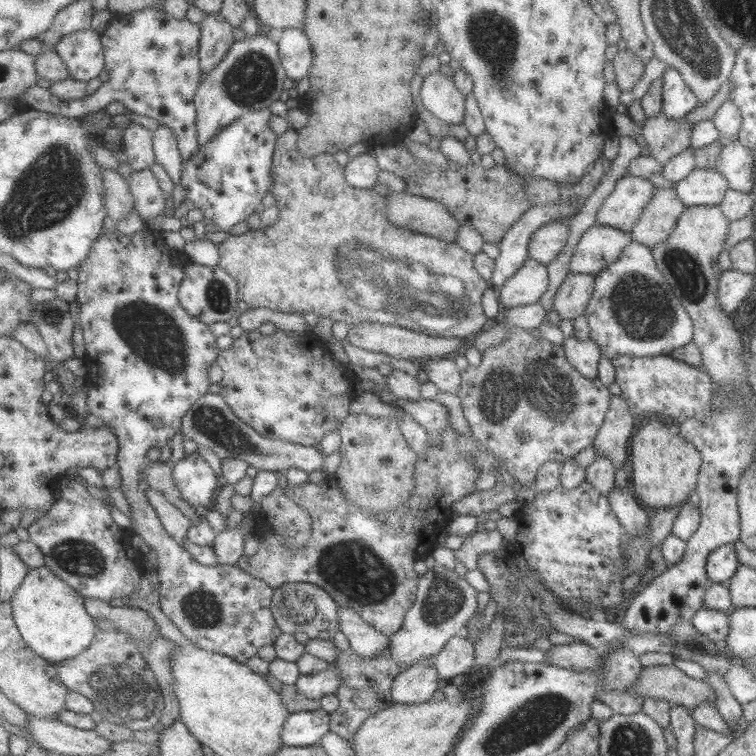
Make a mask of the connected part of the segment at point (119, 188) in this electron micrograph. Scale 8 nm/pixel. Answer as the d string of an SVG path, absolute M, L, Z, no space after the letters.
M105 169L105 181L109 200L109 216L117 222L124 220L137 205L130 181L114 169Z

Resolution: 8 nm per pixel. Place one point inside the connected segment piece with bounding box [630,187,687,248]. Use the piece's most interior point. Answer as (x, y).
(659, 218)

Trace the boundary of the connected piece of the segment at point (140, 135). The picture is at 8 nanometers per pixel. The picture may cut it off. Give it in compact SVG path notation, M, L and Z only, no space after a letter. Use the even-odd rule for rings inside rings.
M132 122L125 132L125 154L133 170L142 171L158 164L155 147L155 131Z

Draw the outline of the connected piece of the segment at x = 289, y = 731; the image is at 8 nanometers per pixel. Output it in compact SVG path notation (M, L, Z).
M327 710L302 711L293 713L286 723L285 743L290 746L320 744L331 731L332 715Z

